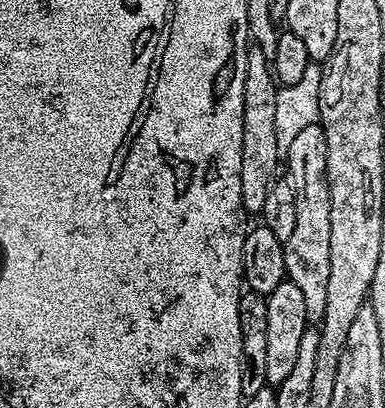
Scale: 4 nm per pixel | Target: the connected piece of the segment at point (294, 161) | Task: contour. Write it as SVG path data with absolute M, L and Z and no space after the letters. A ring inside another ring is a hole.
M318 123L305 127L290 146L287 176L294 187L298 219L290 239L284 242L286 277L302 291L309 322L319 323L326 311L326 283L330 279L330 187L326 175L326 139Z

